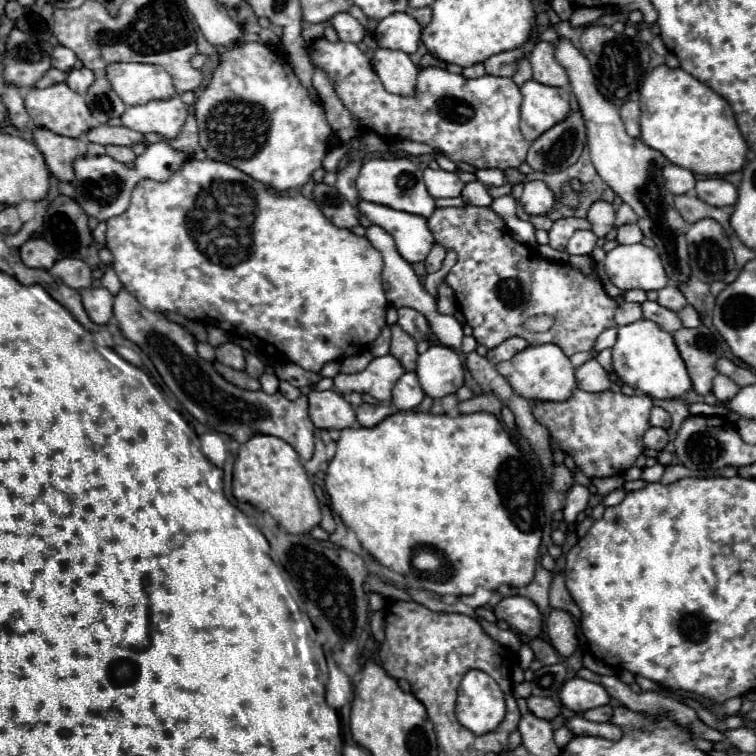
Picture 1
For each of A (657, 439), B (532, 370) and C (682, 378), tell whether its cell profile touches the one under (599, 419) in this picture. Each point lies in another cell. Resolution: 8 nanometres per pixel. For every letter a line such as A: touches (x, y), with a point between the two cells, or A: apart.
A: touches (643, 436)
B: touches (553, 400)
C: touches (645, 394)

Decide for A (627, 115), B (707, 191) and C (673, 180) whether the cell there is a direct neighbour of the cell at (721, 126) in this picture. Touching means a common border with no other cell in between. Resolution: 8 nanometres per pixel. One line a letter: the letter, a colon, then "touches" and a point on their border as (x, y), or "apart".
A: touches (639, 118)
B: touches (711, 176)
C: touches (683, 167)

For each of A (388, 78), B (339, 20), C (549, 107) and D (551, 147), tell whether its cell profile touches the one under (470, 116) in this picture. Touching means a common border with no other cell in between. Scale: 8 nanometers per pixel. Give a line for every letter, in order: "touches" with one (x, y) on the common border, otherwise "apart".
A: touches (390, 91)
B: touches (349, 41)
C: touches (520, 117)
D: touches (527, 151)

